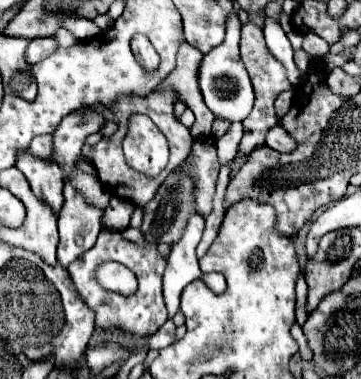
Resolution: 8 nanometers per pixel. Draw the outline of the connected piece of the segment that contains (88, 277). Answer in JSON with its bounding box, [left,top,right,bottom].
[68,228,172,336]

